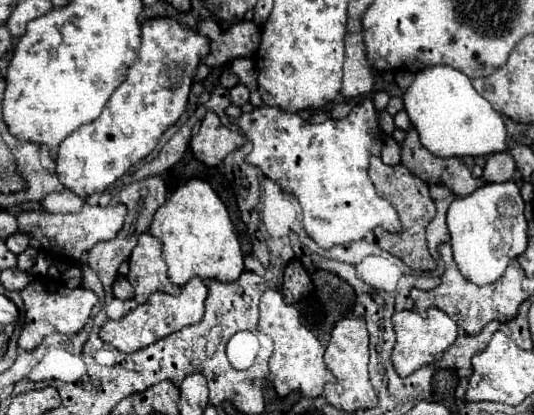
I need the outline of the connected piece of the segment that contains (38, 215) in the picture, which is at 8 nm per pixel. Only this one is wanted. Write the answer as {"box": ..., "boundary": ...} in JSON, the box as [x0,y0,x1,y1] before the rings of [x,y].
{"box":[18,203,126,261],"boundary":[[[84,203],[78,213],[48,213],[48,211],[24,211],[18,215],[18,231],[30,235],[30,245],[38,251],[58,251],[66,257],[80,261],[82,253],[90,251],[94,243],[110,241],[122,229],[126,217],[126,205],[88,205]]]}

